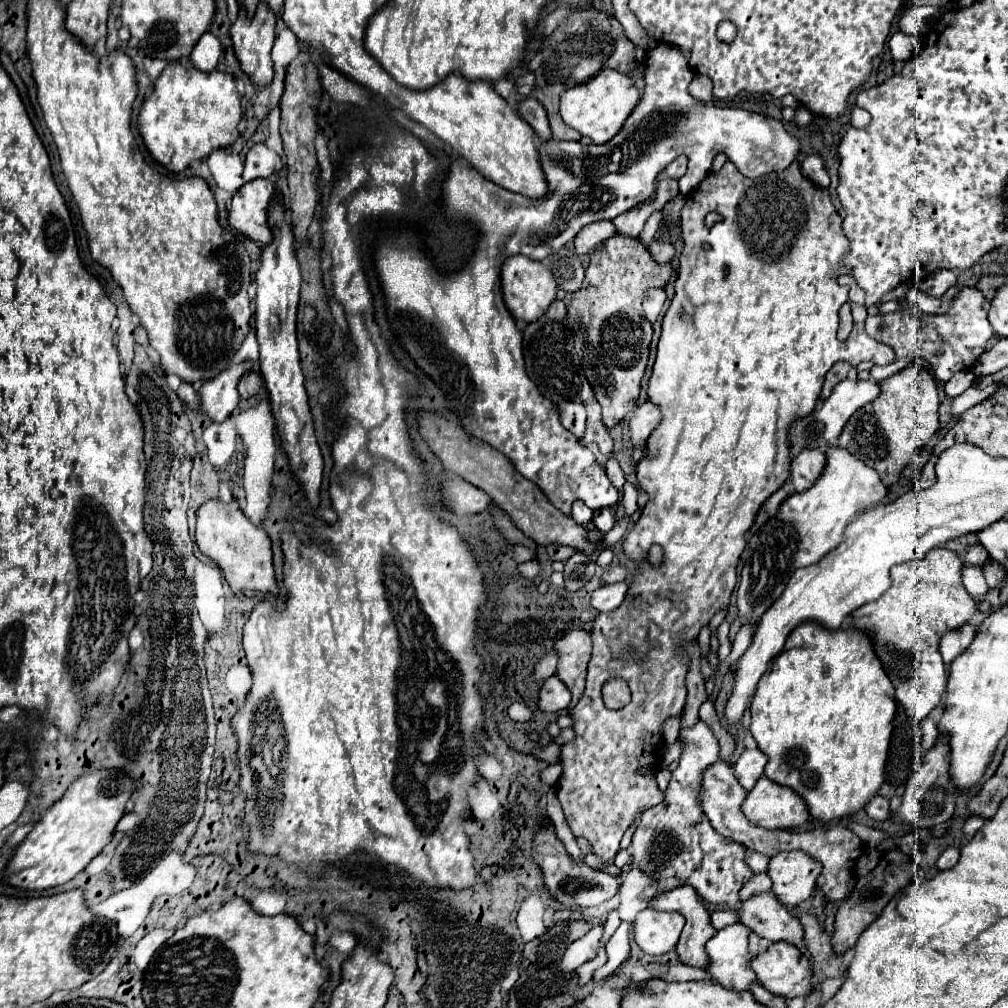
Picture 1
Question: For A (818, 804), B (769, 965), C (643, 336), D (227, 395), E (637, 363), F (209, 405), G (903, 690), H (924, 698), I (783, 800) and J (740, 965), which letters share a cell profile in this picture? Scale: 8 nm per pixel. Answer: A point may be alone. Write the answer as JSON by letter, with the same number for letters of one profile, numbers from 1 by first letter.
{"A":1,"B":2,"C":3,"D":4,"E":3,"F":4,"G":5,"H":5,"I":6,"J":7}

